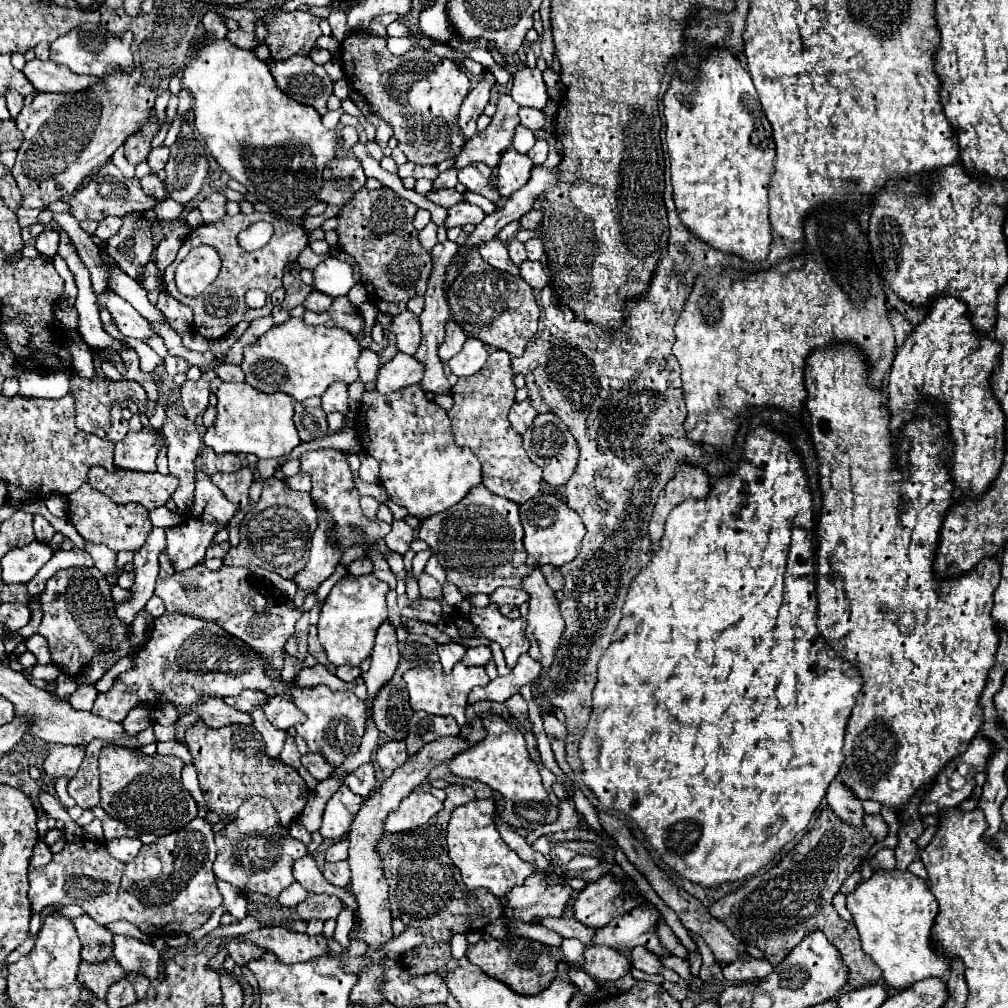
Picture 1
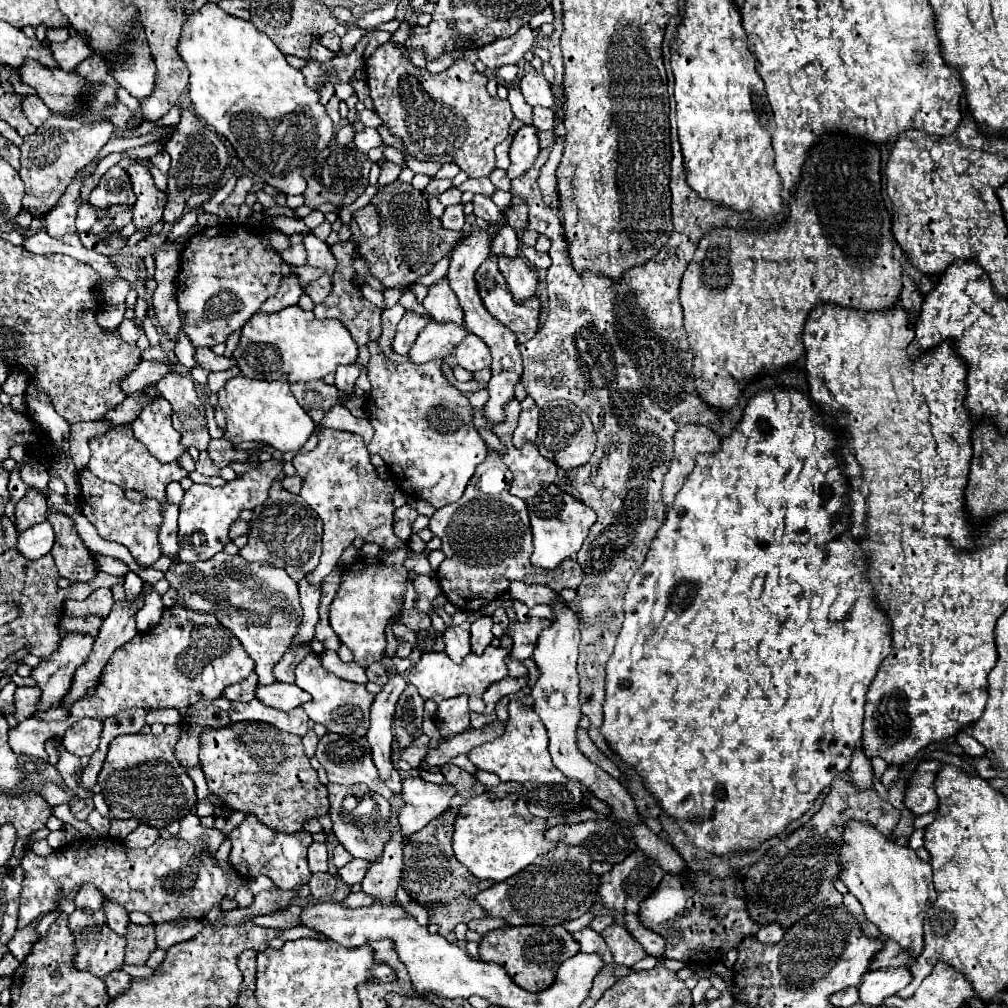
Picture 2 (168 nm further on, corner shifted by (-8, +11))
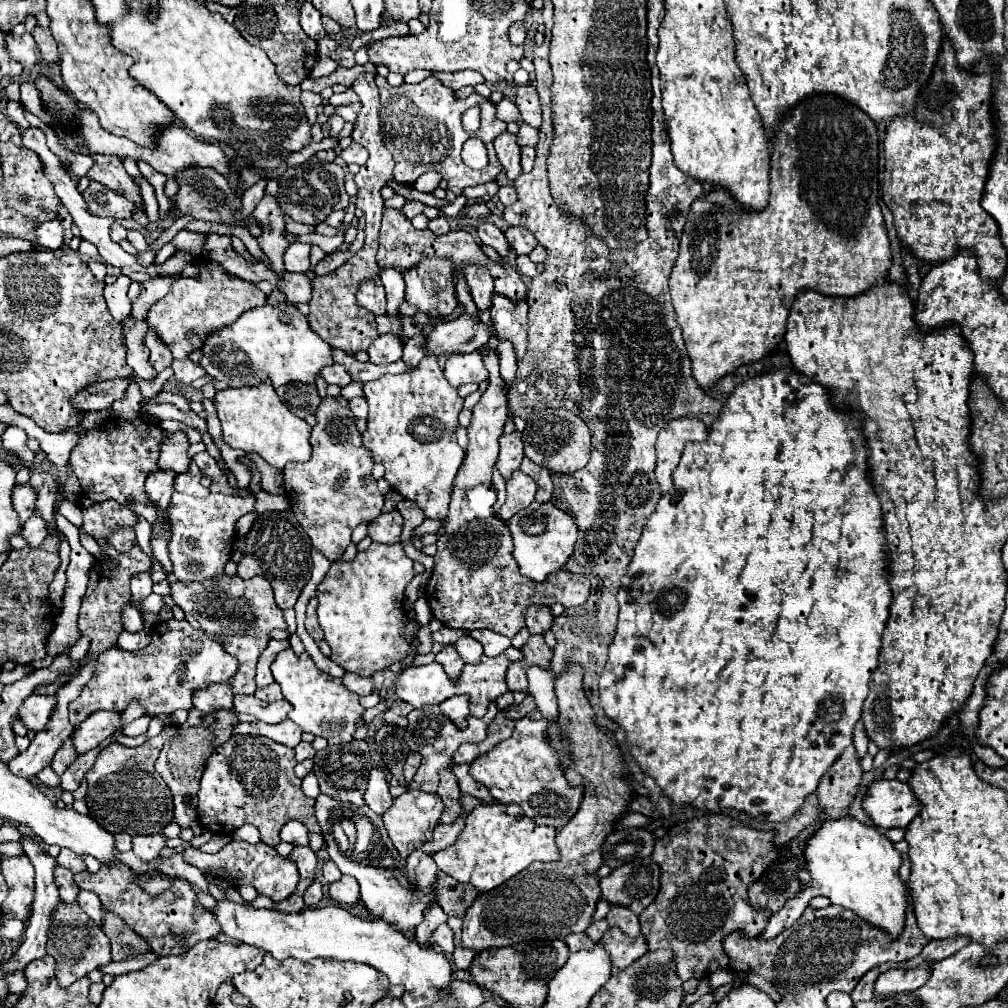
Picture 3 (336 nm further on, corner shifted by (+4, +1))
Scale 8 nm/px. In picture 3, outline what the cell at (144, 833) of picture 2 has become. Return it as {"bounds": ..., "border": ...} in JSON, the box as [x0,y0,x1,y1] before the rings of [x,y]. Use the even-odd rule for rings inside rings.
{"bounds":[132,834,166,862],"border":[[[154,834],[154,836],[134,836],[132,838],[132,850],[144,862],[150,862],[150,860],[158,858],[158,854],[160,854],[160,850],[164,846],[166,846],[166,838],[162,834]]]}

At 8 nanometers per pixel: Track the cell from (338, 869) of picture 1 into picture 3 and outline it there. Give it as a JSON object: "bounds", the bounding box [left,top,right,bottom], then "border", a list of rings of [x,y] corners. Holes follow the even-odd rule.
{"bounds":[328,876,358,904],"border":[[[342,876],[338,882],[330,884],[328,894],[338,904],[354,904],[358,900],[358,882],[352,876]]]}

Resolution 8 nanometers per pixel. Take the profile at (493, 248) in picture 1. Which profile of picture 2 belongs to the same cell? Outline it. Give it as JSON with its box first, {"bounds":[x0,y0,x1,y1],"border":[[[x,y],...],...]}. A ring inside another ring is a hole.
{"bounds":[498,260,538,304],"border":[[[498,260],[498,268],[502,272],[502,276],[506,278],[506,284],[512,292],[512,296],[516,298],[516,304],[522,304],[524,300],[532,298],[536,294],[536,286],[538,286],[538,278],[534,274],[534,270],[522,260]]]}

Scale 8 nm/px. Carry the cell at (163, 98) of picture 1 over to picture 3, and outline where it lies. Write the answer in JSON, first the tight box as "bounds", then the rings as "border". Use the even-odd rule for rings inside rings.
{"bounds":[36,218,62,250],"border":[[[58,218],[48,220],[36,228],[36,244],[48,250],[62,246],[62,226]]]}

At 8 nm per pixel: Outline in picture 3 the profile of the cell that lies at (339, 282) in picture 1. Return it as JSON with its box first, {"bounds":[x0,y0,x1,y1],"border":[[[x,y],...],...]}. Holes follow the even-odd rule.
{"bounds":[284,242,310,274],"border":[[[294,242],[288,246],[286,254],[284,254],[284,262],[286,262],[286,270],[288,272],[302,272],[306,274],[310,268],[310,258],[308,258],[310,246],[308,244],[300,244]]]}

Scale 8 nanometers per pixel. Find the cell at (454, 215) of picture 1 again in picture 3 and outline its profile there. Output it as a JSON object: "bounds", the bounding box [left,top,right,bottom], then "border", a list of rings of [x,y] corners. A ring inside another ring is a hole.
{"bounds":[476,222,510,256],"border":[[[480,222],[480,224],[476,226],[476,234],[478,234],[478,238],[480,238],[480,242],[482,242],[484,246],[490,246],[490,248],[494,248],[500,256],[506,256],[506,252],[508,252],[510,246],[508,246],[502,230],[496,228],[492,222]]]}

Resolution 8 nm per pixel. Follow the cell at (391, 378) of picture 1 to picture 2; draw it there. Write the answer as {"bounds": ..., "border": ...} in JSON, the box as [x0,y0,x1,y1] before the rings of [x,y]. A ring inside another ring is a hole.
{"bounds":[408,320,468,364],"border":[[[434,320],[420,332],[418,340],[408,352],[410,362],[424,364],[434,358],[446,358],[468,336],[468,330],[460,324],[436,324]]]}

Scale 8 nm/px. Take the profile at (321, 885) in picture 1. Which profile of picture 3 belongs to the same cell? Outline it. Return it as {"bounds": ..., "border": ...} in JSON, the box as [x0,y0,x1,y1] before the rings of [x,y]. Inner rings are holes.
{"bounds":[290,846,316,880],"border":[[[304,846],[304,848],[294,848],[290,858],[296,862],[298,866],[298,872],[302,878],[308,878],[308,880],[314,880],[316,876],[316,854],[312,852],[310,846]]]}

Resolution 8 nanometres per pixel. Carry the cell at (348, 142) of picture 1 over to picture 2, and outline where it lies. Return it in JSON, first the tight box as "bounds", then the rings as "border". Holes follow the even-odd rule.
{"bounds":[336,124,354,146],"border":[[[344,124],[344,126],[338,128],[338,132],[336,132],[336,142],[338,142],[340,146],[352,144],[352,138],[354,138],[354,128],[352,128],[350,124]]]}

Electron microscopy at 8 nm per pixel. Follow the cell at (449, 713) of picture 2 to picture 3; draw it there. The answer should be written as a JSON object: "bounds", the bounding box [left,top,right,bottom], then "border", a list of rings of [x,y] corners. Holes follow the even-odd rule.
{"bounds":[440,696,470,730],"border":[[[452,696],[448,698],[444,704],[440,704],[440,710],[444,712],[444,716],[460,730],[466,728],[466,716],[470,714],[468,710],[468,700],[464,696]]]}

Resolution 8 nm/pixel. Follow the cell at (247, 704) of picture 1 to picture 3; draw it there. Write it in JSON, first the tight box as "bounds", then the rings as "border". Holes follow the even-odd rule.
{"bounds":[194,684,234,712],"border":[[[220,684],[220,686],[210,686],[208,690],[196,692],[194,698],[194,708],[202,712],[214,712],[214,710],[232,710],[232,700],[234,692],[230,684]]]}

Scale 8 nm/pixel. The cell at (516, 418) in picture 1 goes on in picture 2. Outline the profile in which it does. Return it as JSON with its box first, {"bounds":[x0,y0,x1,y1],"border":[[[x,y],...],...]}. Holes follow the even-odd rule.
{"bounds":[512,406,540,448],"border":[[[534,406],[532,410],[522,410],[520,412],[520,422],[518,422],[518,428],[514,430],[514,438],[512,438],[514,448],[522,448],[526,442],[534,442],[536,440],[538,412],[540,412],[538,406]]]}

